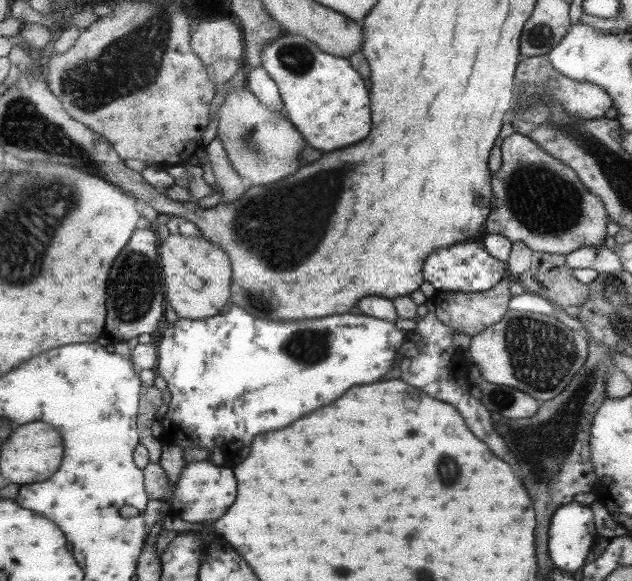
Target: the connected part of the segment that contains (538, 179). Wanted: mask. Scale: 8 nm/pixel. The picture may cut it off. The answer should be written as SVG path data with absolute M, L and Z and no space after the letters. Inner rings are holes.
M515 132L503 139L500 147L502 167L492 181L494 196L486 232L506 236L512 244L521 241L533 252L548 254L567 255L584 246L605 246L606 222L610 219L607 209L598 196L588 191L574 169L550 156L531 137L520 133Z

